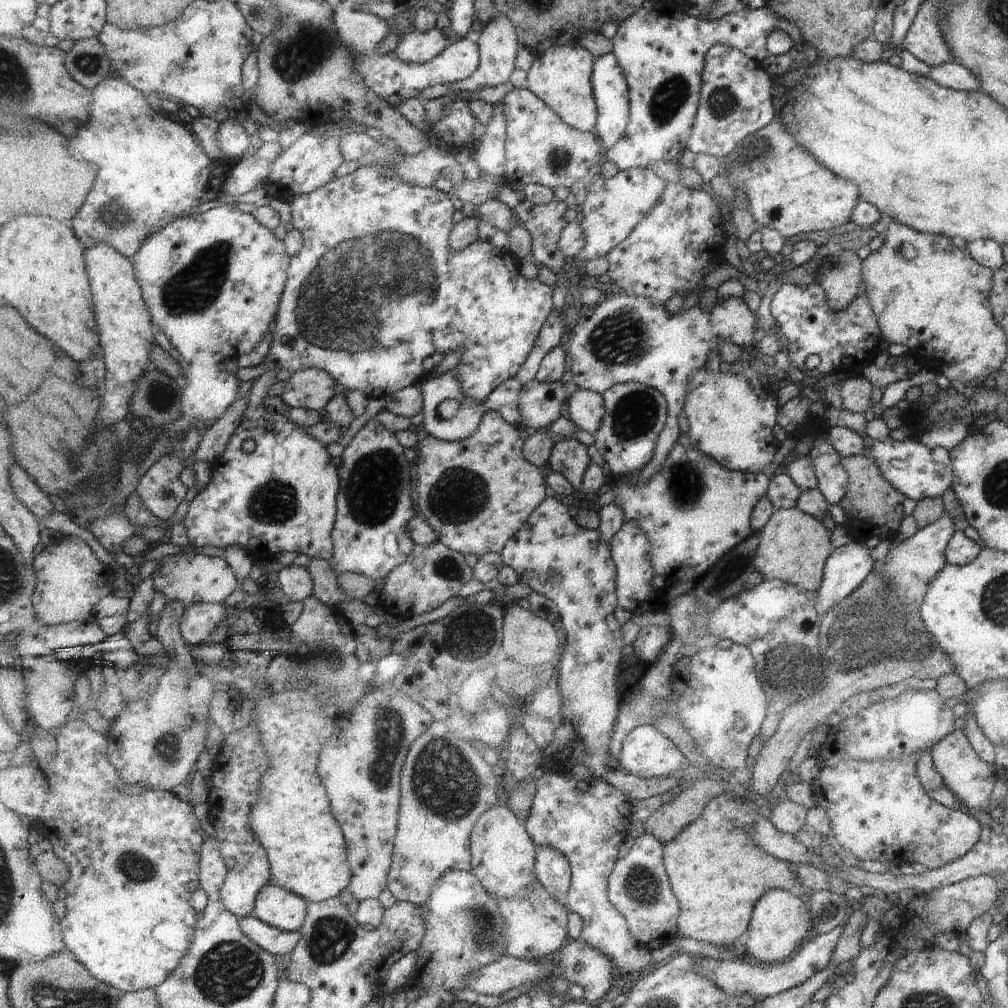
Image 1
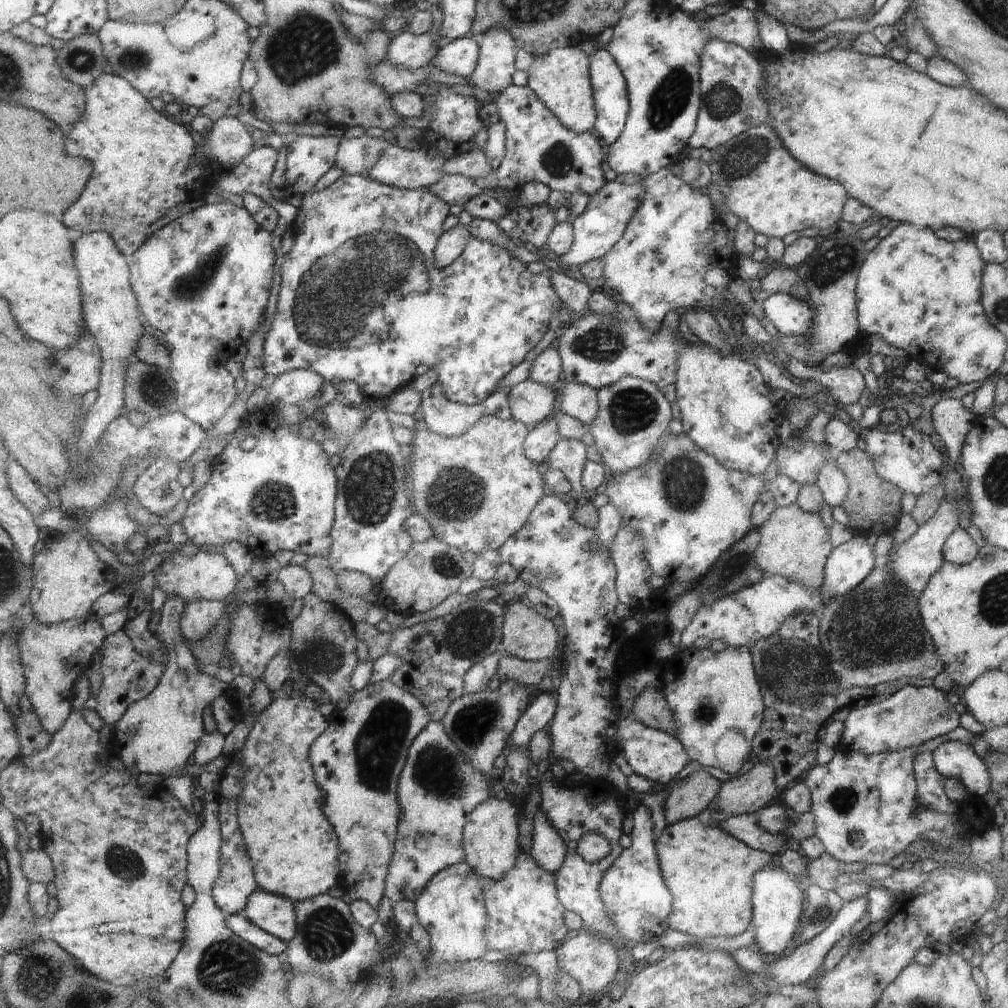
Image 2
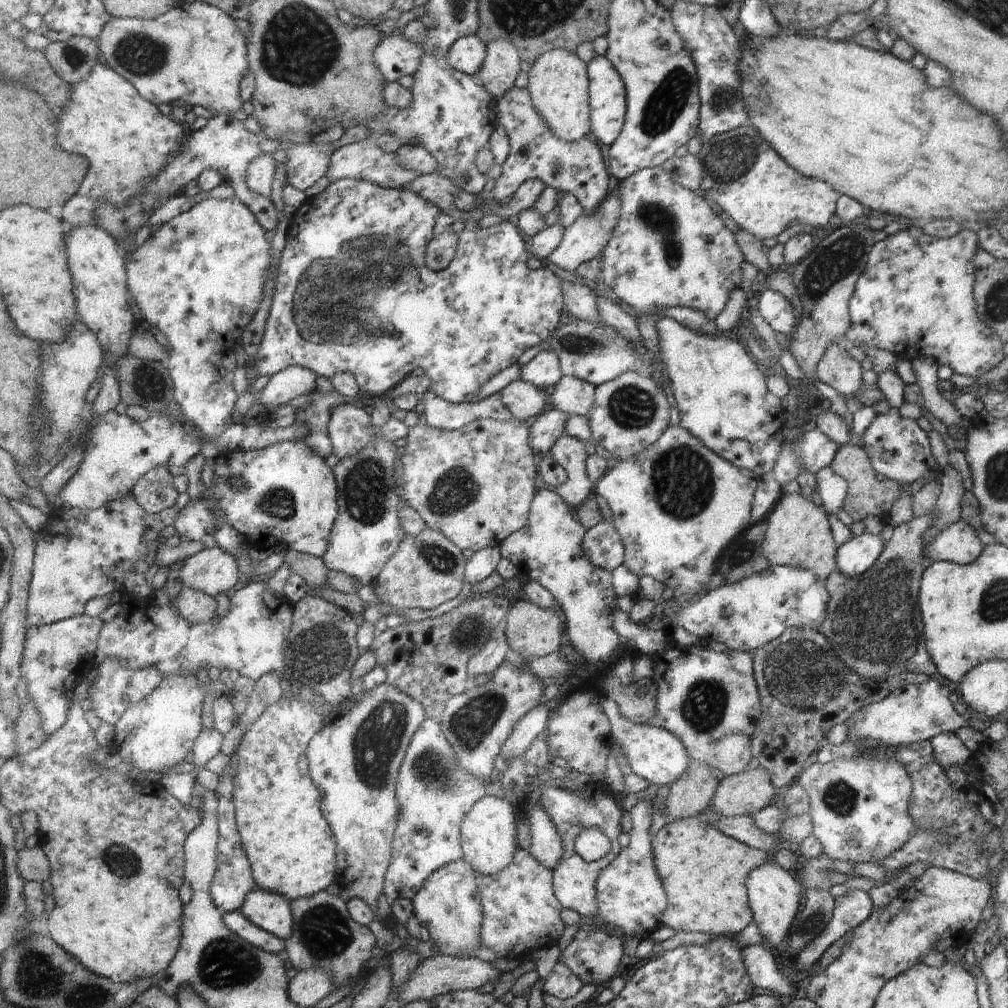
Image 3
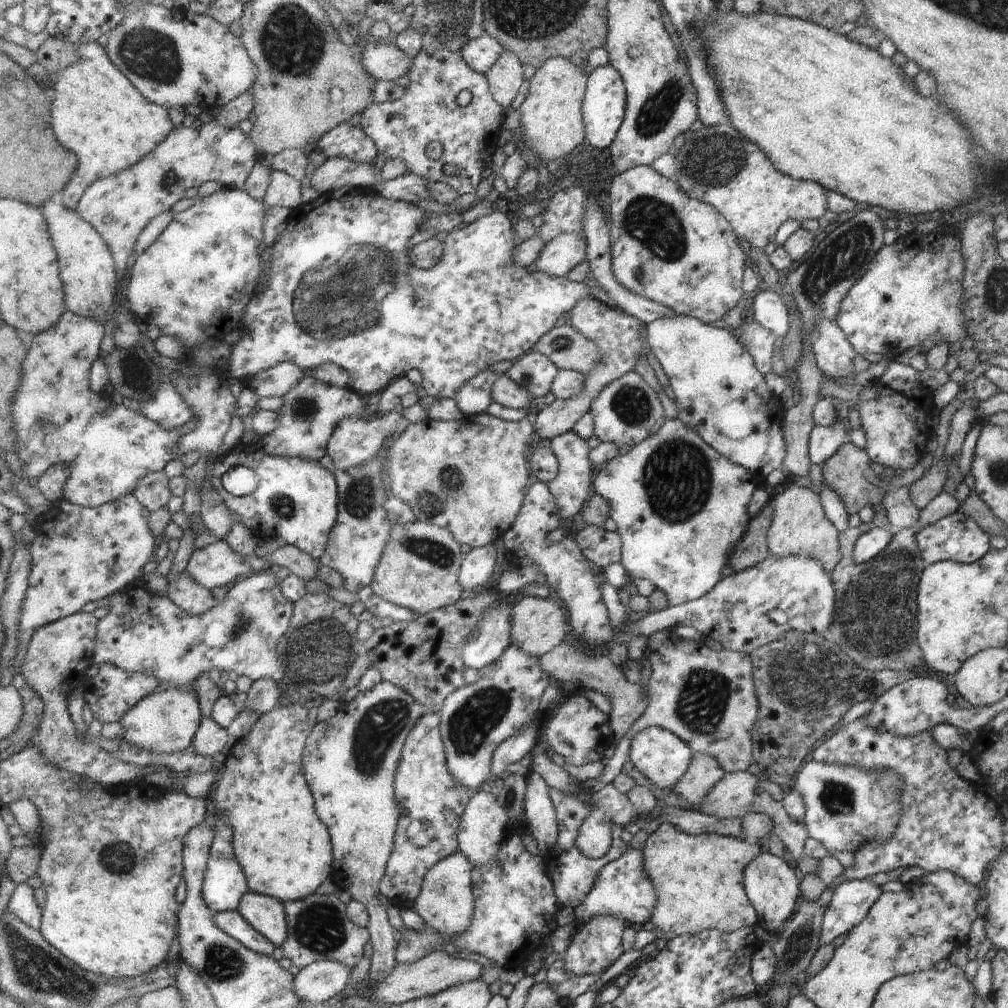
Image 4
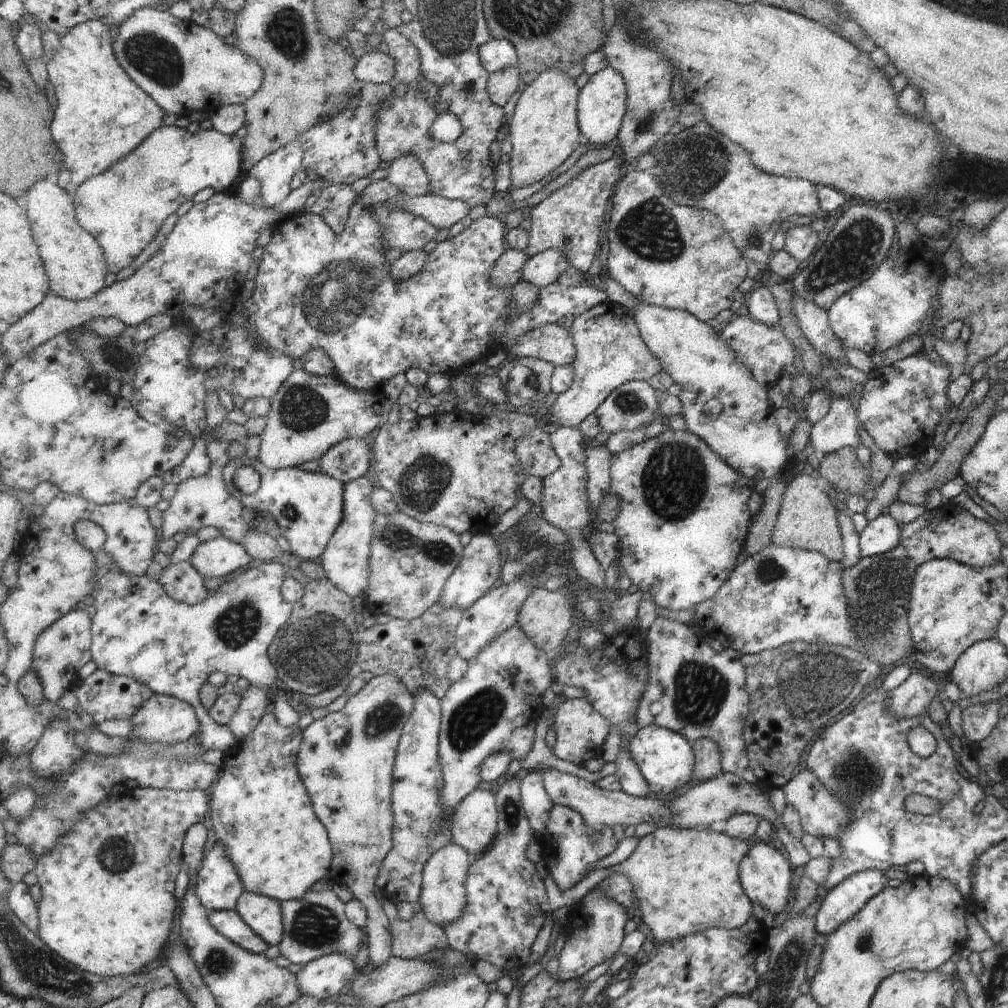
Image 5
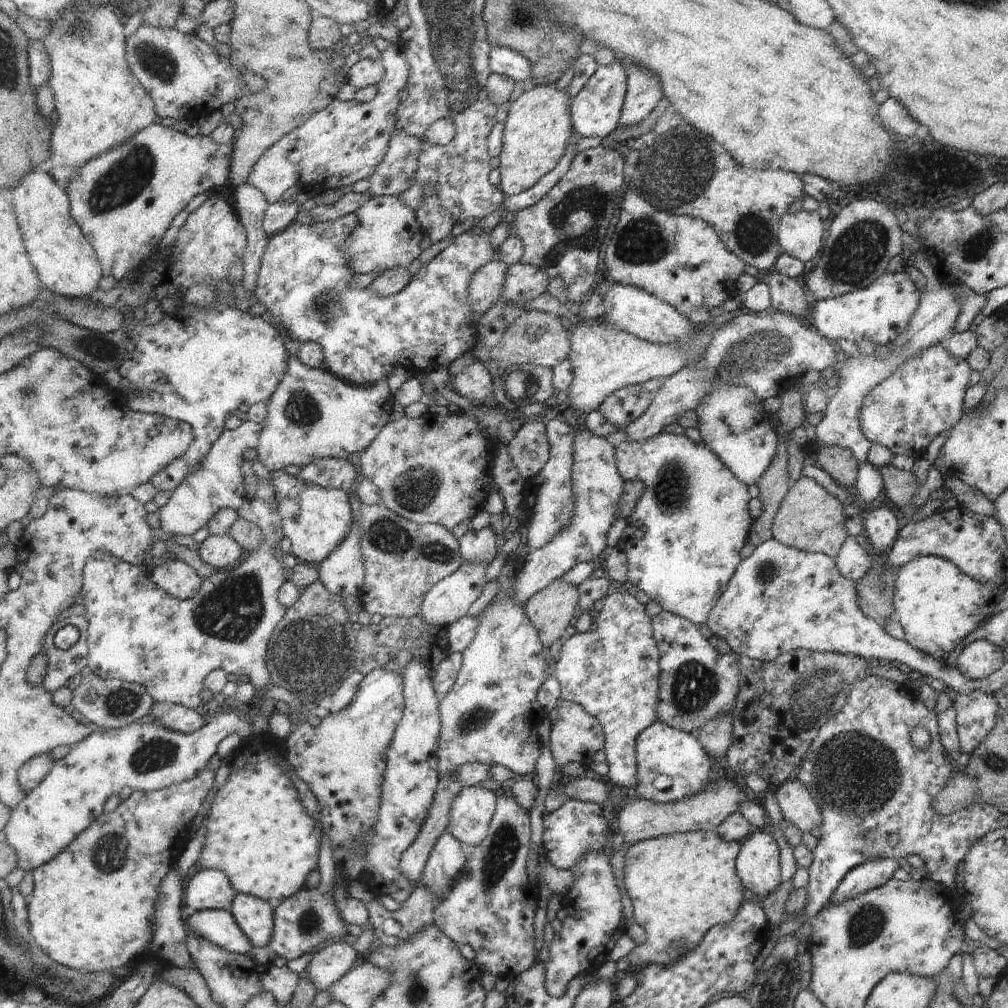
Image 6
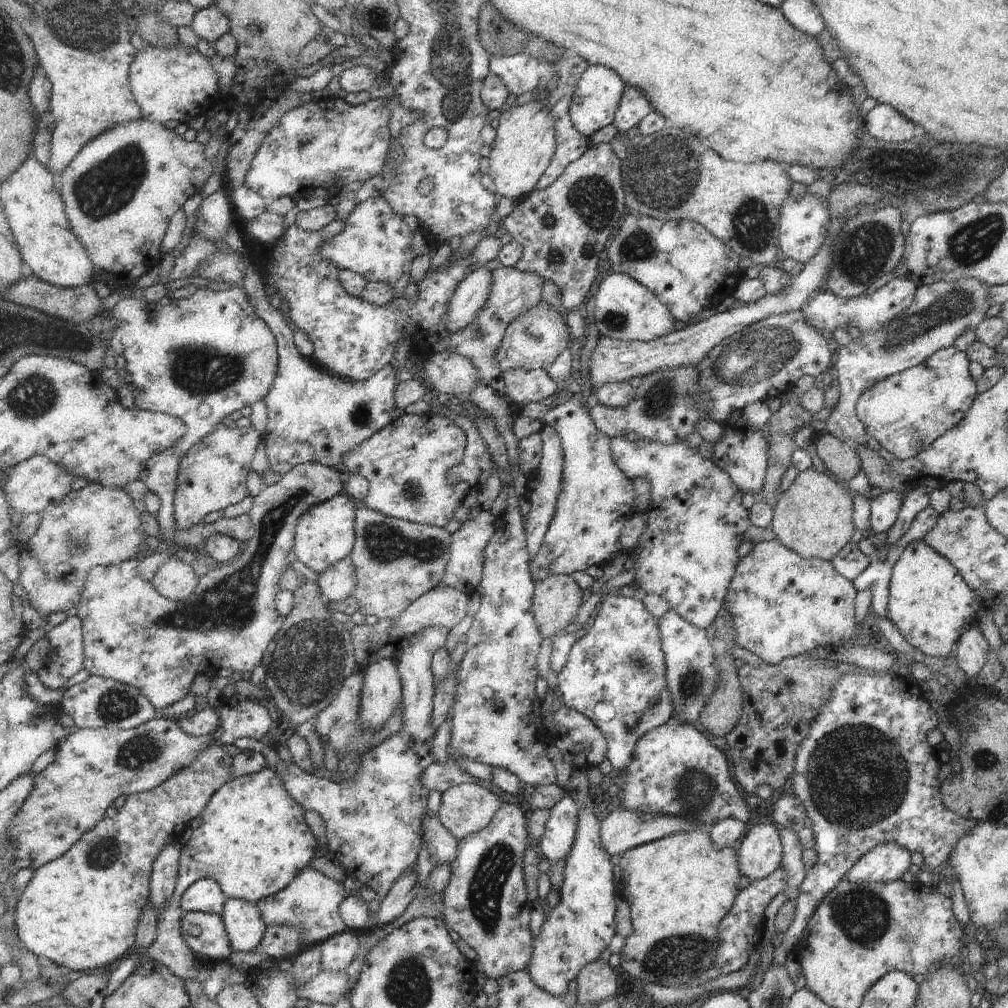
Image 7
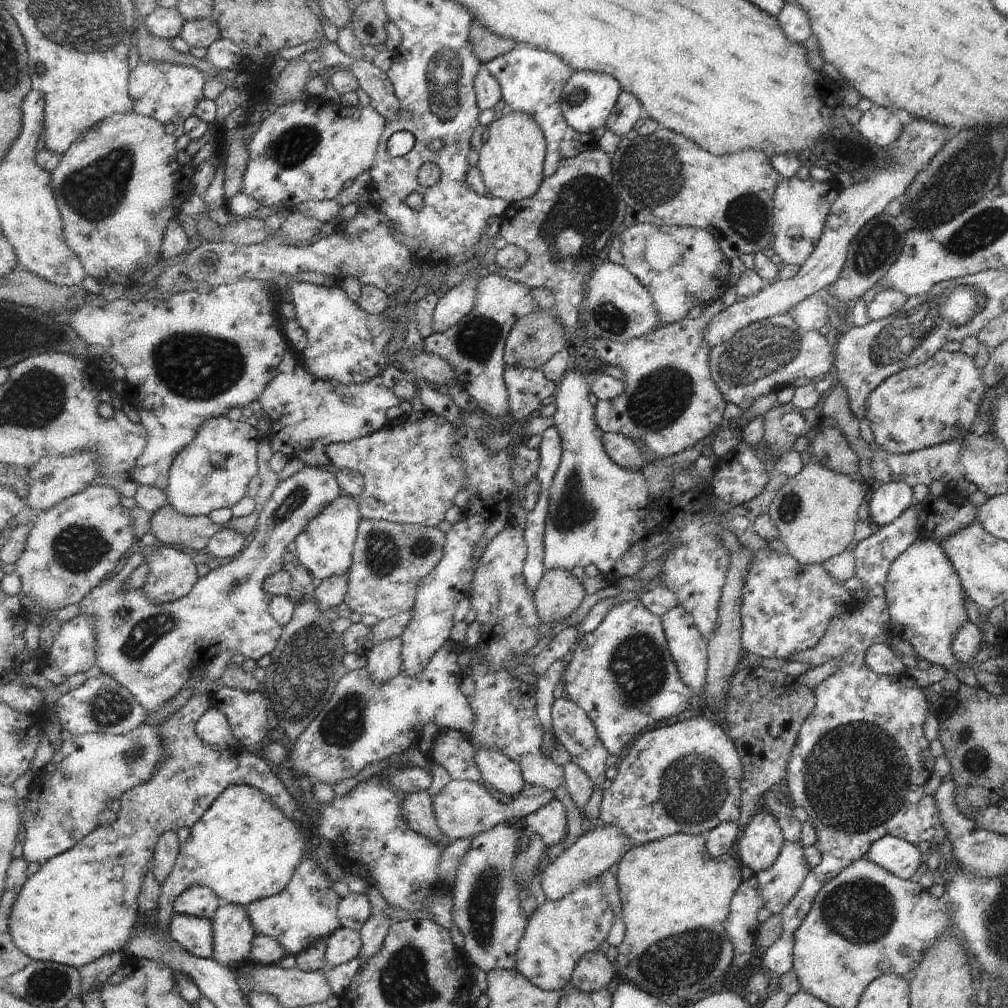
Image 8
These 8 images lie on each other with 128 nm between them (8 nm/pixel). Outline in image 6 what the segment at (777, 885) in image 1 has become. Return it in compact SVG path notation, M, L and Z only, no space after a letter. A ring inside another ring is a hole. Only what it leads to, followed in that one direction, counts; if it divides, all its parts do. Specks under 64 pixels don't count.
M689 831L643 840L632 844L627 850L623 868L625 888L632 901L634 920L646 932L645 943L629 953L631 965L641 966L642 969L653 964L669 968L696 950L711 926L727 924L737 914L743 898L735 869L735 860L739 856L737 842L721 840L713 831Z

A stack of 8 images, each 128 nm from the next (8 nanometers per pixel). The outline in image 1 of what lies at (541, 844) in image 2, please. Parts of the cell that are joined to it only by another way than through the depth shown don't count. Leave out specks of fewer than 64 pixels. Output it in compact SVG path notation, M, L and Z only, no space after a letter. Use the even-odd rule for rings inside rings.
M536 845L535 874L547 892L563 906L568 906L572 885L572 865L568 856L552 846Z

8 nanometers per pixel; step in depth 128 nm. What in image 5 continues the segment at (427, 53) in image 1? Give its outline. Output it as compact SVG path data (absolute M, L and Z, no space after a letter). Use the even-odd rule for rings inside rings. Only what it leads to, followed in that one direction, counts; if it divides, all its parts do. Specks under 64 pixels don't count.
M369 48L356 63L354 72L365 83L391 84L395 78L395 66L397 64L389 53L384 54Z

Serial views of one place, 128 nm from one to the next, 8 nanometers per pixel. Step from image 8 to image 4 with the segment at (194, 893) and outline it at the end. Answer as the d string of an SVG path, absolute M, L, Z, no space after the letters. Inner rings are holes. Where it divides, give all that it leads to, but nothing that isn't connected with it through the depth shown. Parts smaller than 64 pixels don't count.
M217 815L216 837L210 851L208 870L204 877L204 900L213 912L230 912L240 909L240 901L250 891L244 868L237 861L234 845L219 827L226 820Z

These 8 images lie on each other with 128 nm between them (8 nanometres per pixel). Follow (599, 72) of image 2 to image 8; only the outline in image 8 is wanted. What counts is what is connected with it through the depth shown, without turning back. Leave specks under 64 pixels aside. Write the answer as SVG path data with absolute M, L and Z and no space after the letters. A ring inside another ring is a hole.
M575 71L561 94L561 111L569 126L583 135L593 133L597 128L607 129L608 119L623 92L620 83L609 74Z

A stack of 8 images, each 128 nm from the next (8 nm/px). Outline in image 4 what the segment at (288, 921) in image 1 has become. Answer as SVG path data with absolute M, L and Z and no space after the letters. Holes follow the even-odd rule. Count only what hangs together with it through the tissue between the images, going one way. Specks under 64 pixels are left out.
M249 891L240 901L238 912L277 947L288 941L288 915L276 897Z

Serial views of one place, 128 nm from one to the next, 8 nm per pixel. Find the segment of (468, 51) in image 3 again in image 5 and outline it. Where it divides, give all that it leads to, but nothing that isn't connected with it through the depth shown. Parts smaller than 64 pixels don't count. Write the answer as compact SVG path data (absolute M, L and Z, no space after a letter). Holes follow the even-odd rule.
M492 38L479 50L483 66L492 74L519 64L518 49L507 39Z

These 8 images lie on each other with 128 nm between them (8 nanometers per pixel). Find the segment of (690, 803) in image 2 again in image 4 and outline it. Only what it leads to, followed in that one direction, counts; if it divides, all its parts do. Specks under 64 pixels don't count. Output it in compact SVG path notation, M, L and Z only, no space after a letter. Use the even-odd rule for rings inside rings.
M695 753L692 766L688 774L675 786L674 790L681 798L682 806L685 806L685 800L690 804L698 806L703 796L725 775L726 773L719 767L719 764L710 755Z

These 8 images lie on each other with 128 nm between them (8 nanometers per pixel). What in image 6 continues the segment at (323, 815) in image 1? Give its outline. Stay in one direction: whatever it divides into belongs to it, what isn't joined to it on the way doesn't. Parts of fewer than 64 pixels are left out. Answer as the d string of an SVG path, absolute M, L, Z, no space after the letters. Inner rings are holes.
M253 733L253 737L252 741L240 743L242 747L236 755L241 763L233 767L212 800L202 850L195 861L196 872L221 870L227 874L237 893L257 896L275 904L301 891L313 869L321 872L319 859L323 830L322 824L306 812L299 790L283 766L288 763L283 742L269 733Z

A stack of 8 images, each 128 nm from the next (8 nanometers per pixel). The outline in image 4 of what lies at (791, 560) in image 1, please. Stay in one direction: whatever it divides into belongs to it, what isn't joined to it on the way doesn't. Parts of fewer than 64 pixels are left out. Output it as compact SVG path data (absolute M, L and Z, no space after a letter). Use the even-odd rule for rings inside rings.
M796 486L775 490L771 498L773 515L767 530L768 552L775 557L798 555L816 559L822 568L830 572L841 560L838 533L825 517L817 491Z

